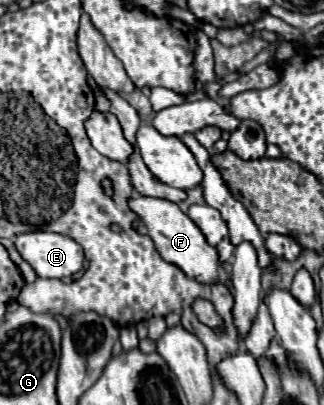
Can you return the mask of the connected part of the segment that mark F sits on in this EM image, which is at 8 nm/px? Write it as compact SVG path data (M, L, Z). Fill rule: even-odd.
M136 197L136 199L130 199L130 209L146 223L148 235L152 237L164 261L180 267L190 279L196 279L198 283L204 283L204 285L220 283L218 251L206 243L198 225L188 215L184 215L176 203L164 201L164 199L152 199L152 197Z

